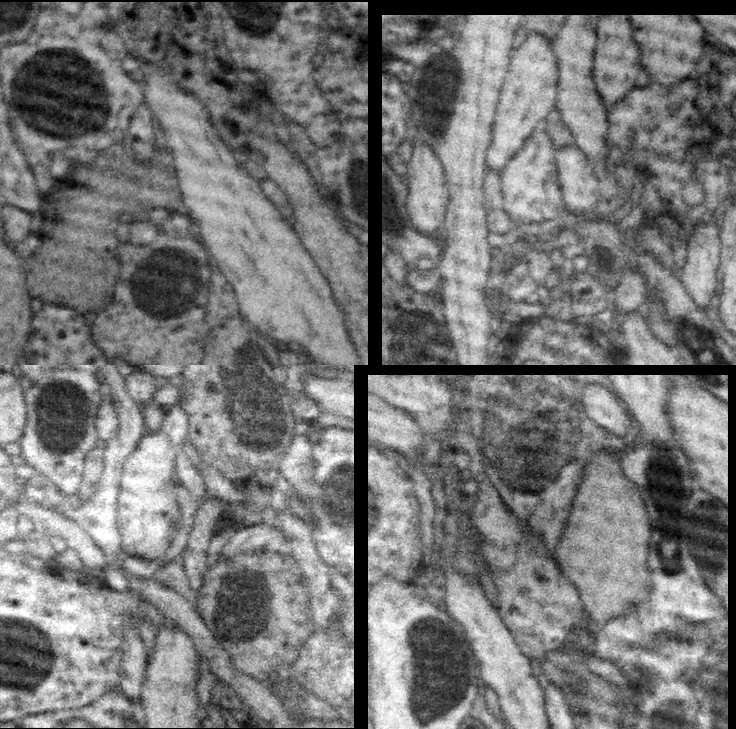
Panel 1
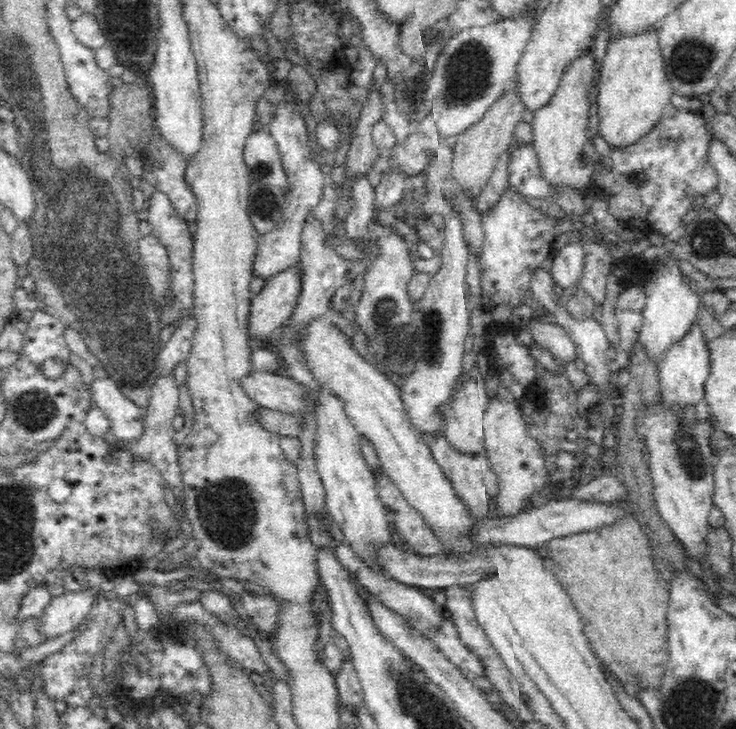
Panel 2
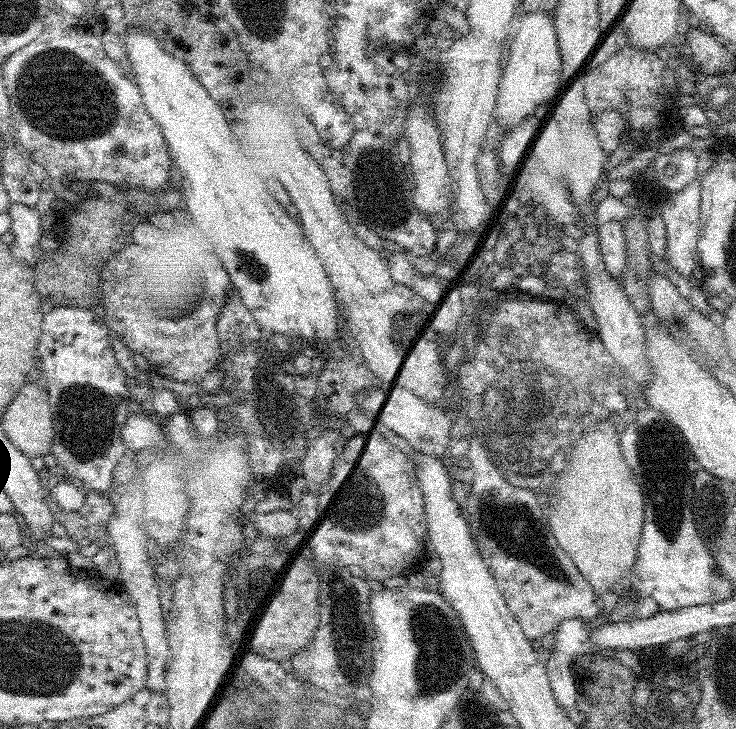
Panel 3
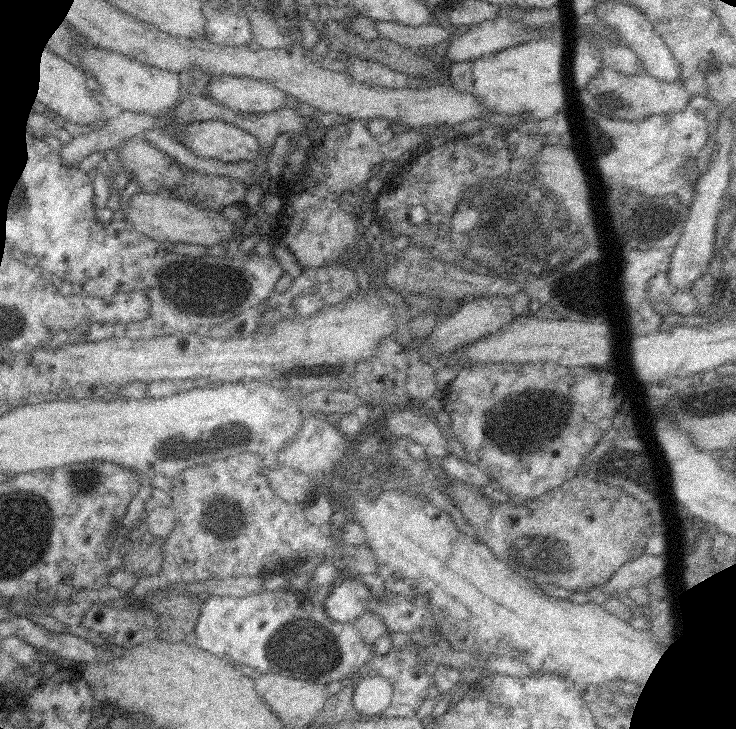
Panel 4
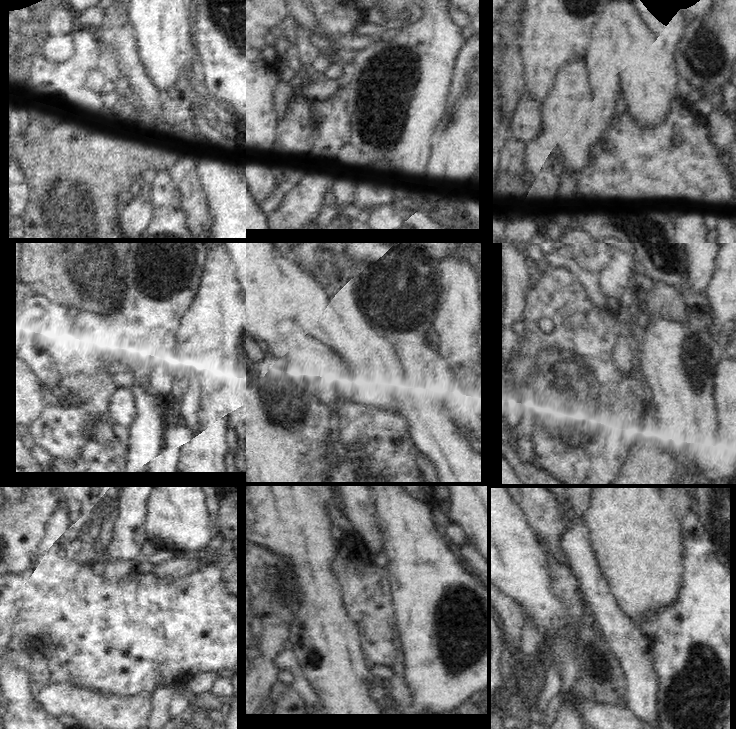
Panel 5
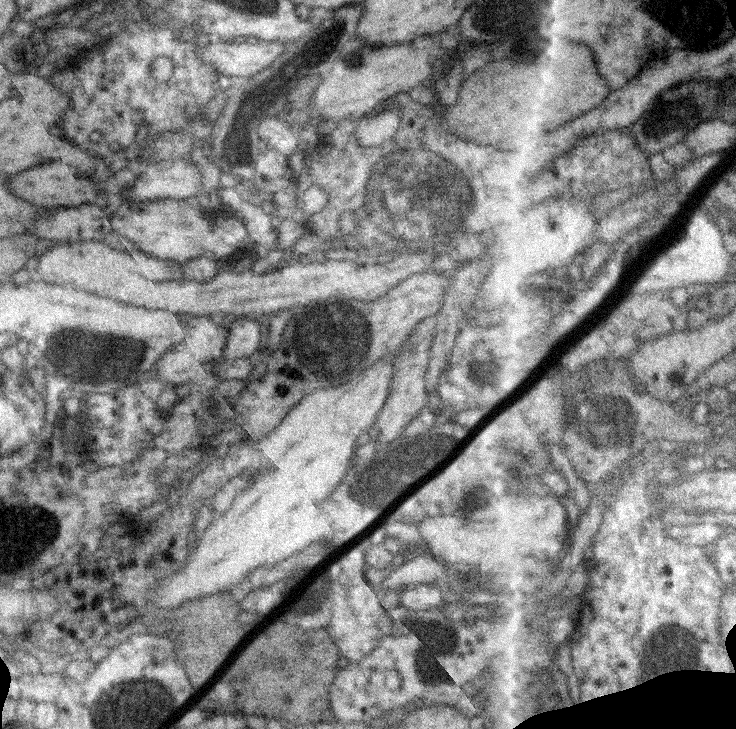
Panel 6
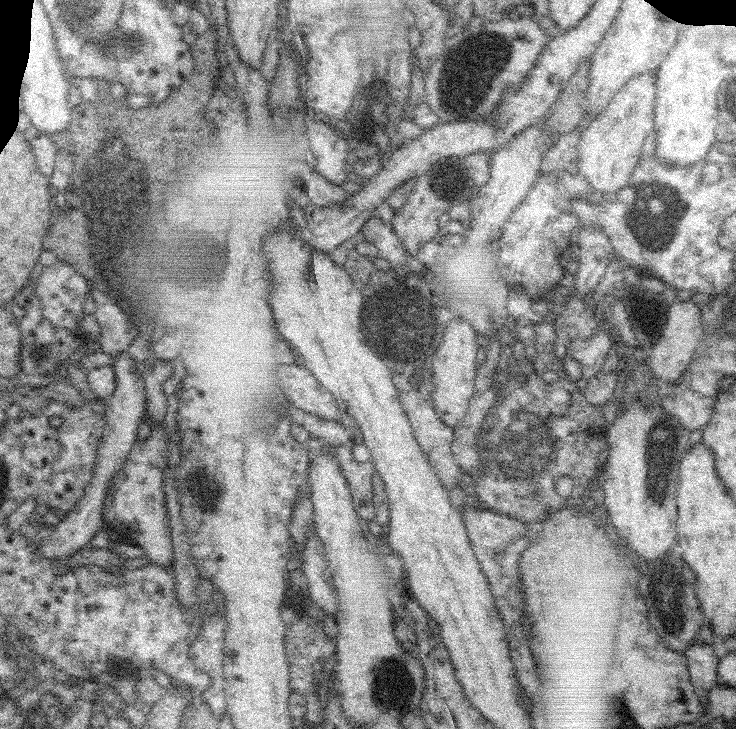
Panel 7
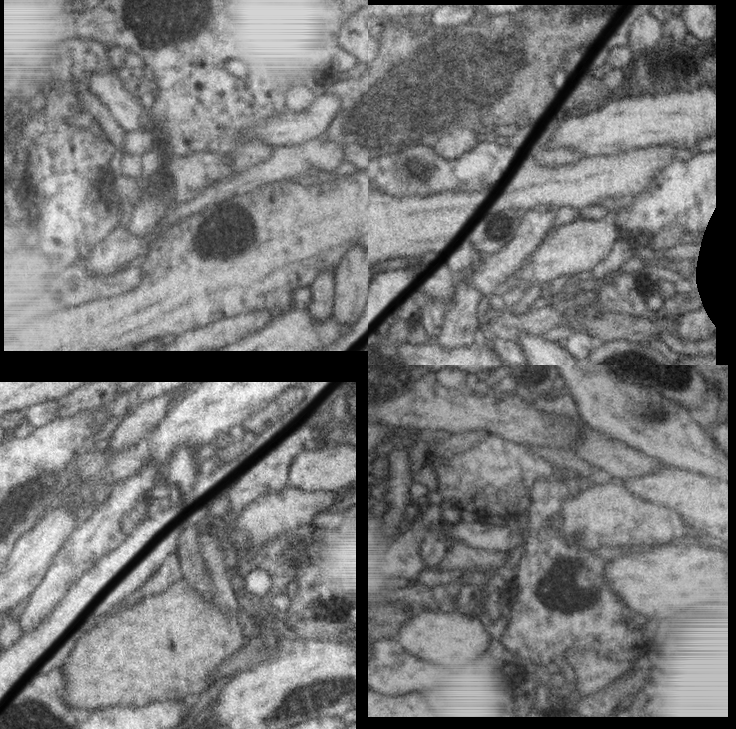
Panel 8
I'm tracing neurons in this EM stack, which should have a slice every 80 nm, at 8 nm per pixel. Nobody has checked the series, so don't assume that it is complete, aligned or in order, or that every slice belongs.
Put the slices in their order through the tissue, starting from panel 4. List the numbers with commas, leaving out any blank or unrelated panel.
4, 3, 1, 6, 5, 7, 8, 2

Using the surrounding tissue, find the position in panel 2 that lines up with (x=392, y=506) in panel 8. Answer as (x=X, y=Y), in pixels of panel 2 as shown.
(x=534, y=330)

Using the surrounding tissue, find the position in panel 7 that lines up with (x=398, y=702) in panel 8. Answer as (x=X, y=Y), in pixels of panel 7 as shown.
(x=716, y=417)

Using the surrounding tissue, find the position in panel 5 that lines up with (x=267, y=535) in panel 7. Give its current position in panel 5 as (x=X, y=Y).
(x=312, y=501)

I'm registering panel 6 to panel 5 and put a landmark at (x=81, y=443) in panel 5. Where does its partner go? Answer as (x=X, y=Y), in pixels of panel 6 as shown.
(x=460, y=644)

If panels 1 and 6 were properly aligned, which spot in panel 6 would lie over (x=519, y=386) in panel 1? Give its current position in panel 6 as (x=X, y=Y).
(x=367, y=210)

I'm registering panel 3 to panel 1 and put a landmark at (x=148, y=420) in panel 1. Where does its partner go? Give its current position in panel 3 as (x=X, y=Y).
(x=172, y=428)

